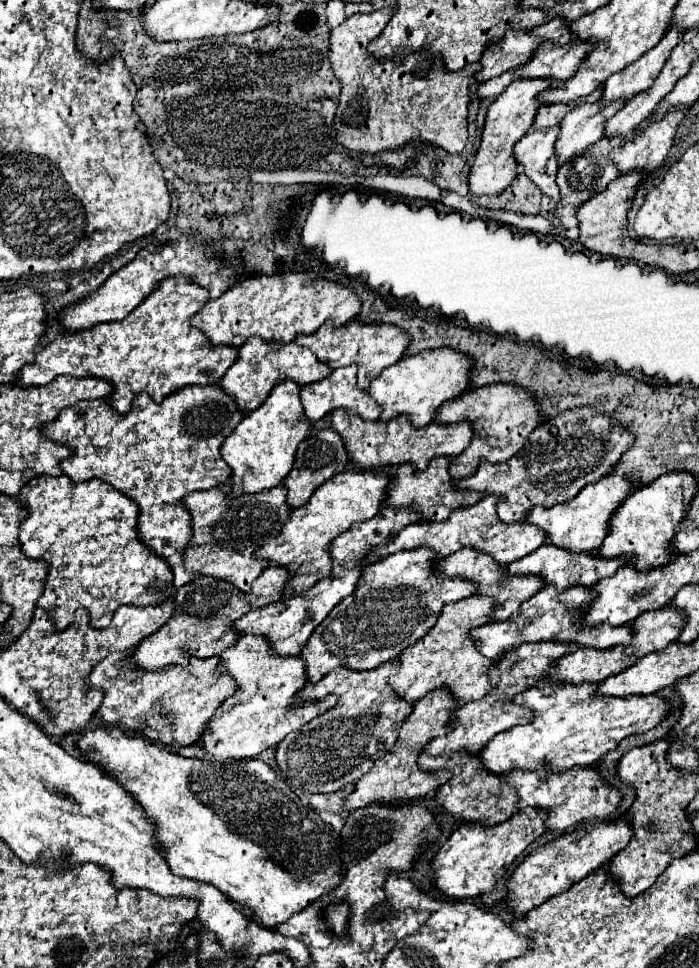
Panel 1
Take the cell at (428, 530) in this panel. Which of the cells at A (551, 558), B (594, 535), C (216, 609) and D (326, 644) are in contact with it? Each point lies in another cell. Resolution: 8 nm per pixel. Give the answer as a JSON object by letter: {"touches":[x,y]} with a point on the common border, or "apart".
{"A":{"touches":[525,554]},"B":{"touches":[538,528]},"C":"apart","D":{"touches":[401,550]}}

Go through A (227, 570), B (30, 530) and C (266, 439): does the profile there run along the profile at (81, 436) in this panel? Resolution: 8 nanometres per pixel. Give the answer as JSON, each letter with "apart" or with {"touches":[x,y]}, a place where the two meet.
{"A":{"touches":[190,525]},"B":{"touches":[136,519]},"C":{"touches":[220,447]}}

